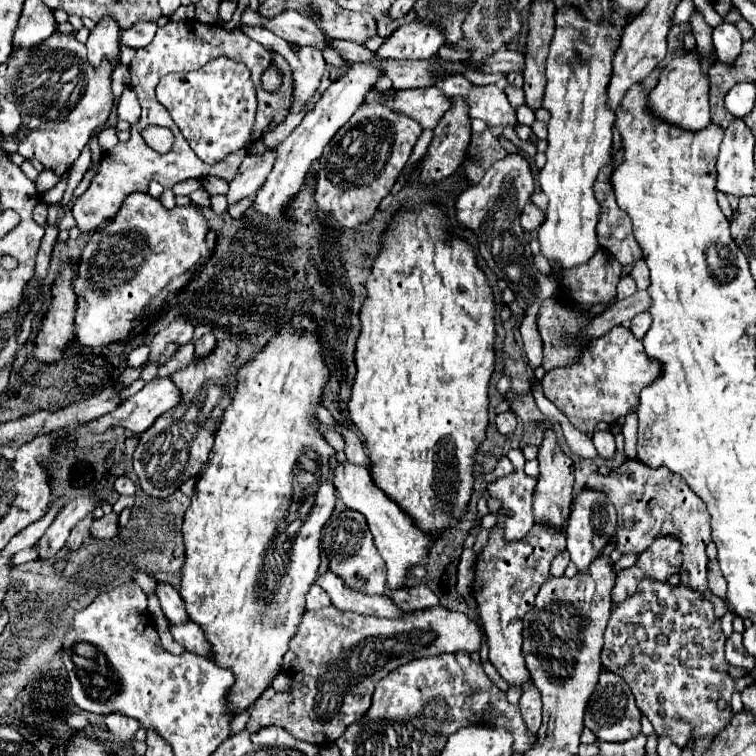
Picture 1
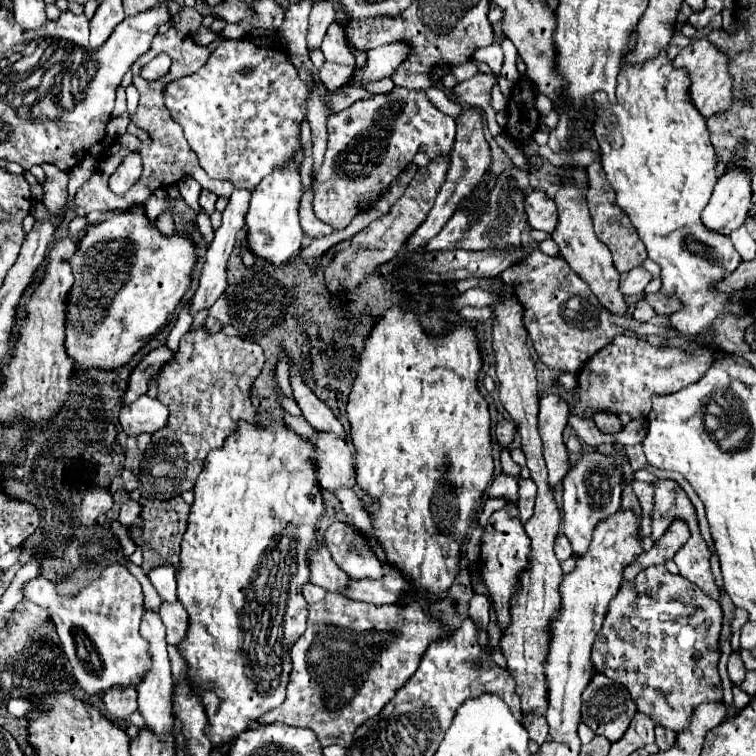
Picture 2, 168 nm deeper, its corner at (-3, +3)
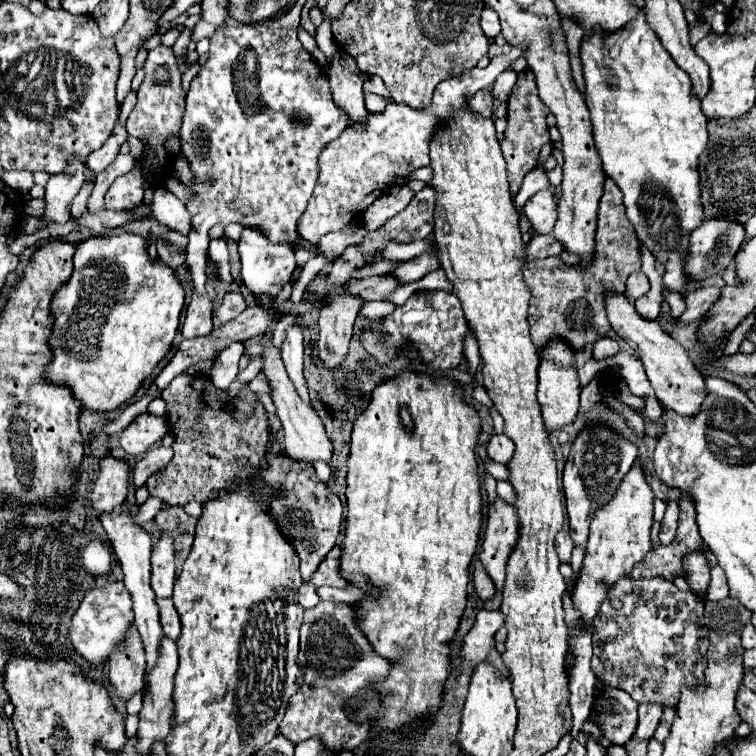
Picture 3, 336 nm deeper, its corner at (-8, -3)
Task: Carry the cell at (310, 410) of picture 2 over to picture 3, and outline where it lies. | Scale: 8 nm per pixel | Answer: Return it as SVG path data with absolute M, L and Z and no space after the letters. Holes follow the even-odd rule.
M298 328L288 330L288 336L282 344L282 360L288 372L288 378L292 380L298 396L306 402L312 404L310 394L308 394L308 384L304 378L304 344L302 344L302 332Z

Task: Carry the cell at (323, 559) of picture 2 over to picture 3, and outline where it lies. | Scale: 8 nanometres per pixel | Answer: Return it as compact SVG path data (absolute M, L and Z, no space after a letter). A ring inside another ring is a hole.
M278 444L272 446L268 464L260 472L260 476L272 486L282 488L282 494L278 500L272 502L272 514L280 520L280 528L284 536L290 536L292 544L296 544L296 552L300 556L300 572L306 582L312 580L314 572L318 570L318 564L324 560L324 556L332 550L336 544L336 536L340 532L342 522L342 502L336 494L328 492L326 484L322 484L310 464L296 464L294 460L284 458L284 452Z

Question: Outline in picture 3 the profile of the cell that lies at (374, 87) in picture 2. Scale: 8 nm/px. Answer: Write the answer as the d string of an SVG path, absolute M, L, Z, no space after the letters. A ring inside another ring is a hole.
M364 94L364 100L366 100L366 108L370 112L380 112L388 104L388 100L384 96L378 96L378 94Z

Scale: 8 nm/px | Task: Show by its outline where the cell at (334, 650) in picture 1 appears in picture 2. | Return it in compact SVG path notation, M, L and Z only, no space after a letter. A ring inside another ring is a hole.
M327 592L323 602L309 606L307 630L291 648L293 670L289 676L285 702L279 708L263 714L259 724L283 722L287 726L311 728L317 734L321 746L339 744L343 748L351 748L355 730L369 718L375 718L395 696L395 692L407 684L411 674L417 670L427 646L439 640L443 634L443 626L431 620L417 602L407 606L375 606L345 598L343 594Z

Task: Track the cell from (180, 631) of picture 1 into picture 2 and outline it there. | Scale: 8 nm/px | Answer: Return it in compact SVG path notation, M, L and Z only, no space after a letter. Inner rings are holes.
M161 602L159 616L167 628L167 644L179 644L189 628L189 618L179 602Z

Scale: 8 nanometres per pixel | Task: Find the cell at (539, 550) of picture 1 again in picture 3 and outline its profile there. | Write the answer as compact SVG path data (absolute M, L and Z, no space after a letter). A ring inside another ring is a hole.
M500 498L488 512L488 526L482 540L480 562L496 584L496 590L504 588L506 564L520 540L520 518L518 510Z

